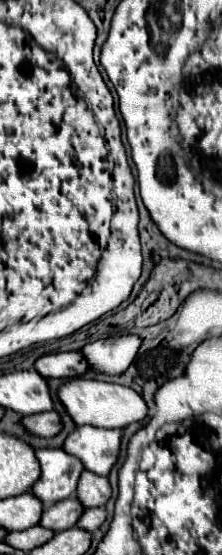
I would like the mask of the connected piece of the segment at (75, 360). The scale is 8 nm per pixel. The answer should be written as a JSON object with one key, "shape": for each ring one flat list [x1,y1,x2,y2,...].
{"shape":[[61,352,37,358,35,370,45,378,73,378,89,372,89,366,79,352]]}

